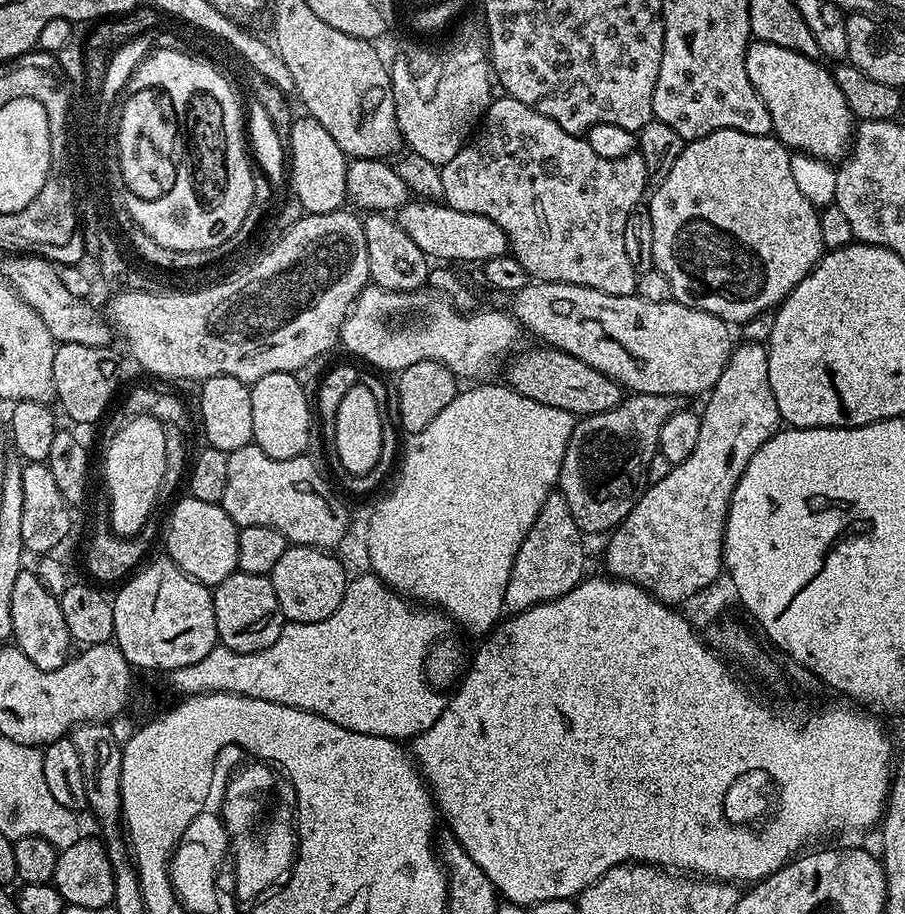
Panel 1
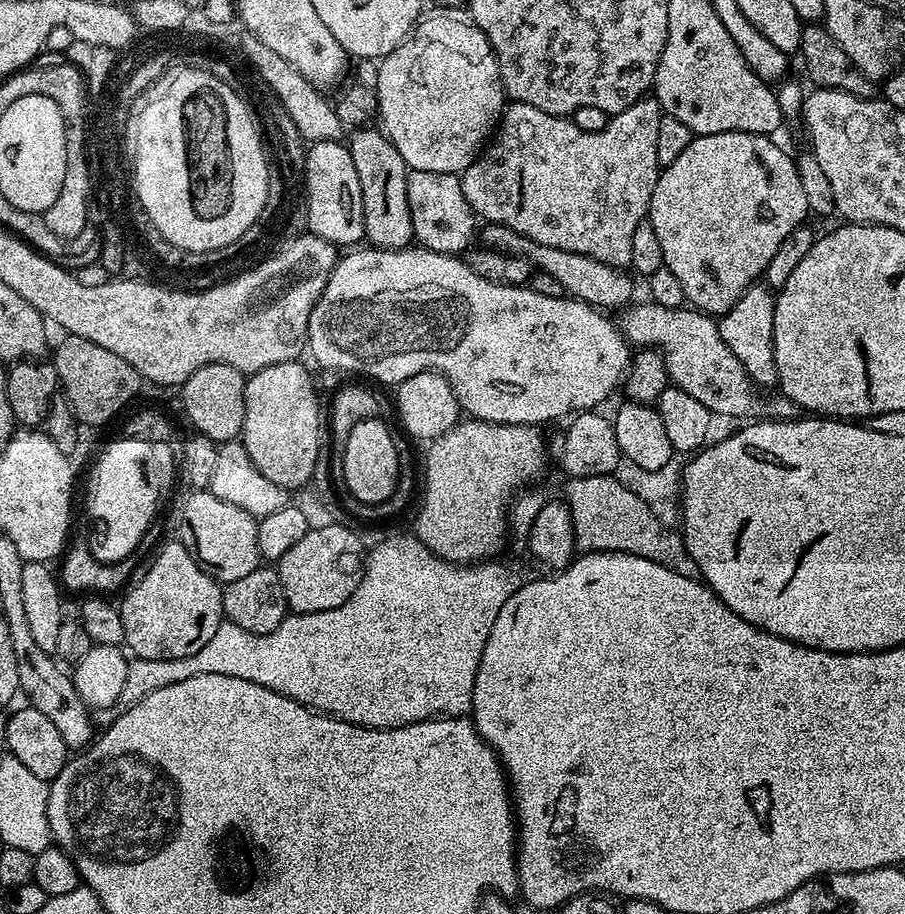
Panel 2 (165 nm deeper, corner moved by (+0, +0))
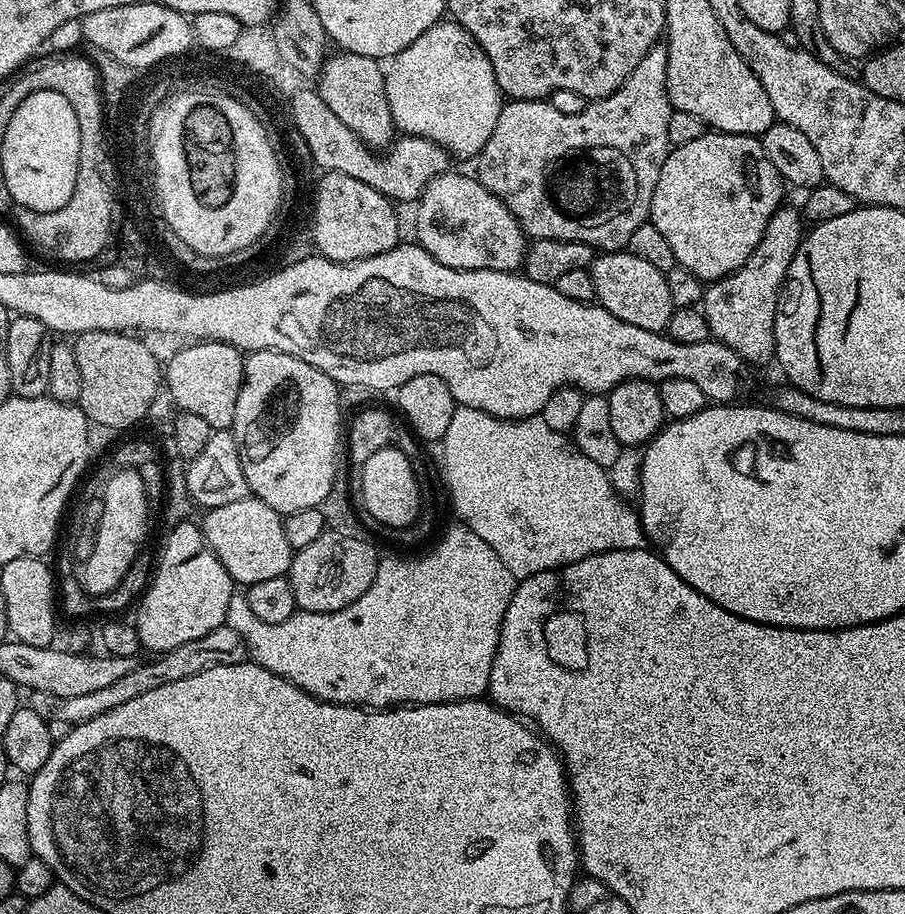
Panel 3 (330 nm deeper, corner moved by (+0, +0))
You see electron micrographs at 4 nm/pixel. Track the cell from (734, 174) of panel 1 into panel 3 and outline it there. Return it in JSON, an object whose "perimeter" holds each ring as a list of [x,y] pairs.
{"perimeter":[[[708,130],[695,142],[669,151],[666,162],[662,162],[662,174],[658,174],[658,186],[654,186],[648,215],[650,223],[658,226],[666,242],[670,242],[677,265],[702,281],[711,282],[729,276],[754,254],[770,218],[782,207],[784,191],[786,185],[774,170],[774,162],[766,158],[766,150],[757,137]]]}

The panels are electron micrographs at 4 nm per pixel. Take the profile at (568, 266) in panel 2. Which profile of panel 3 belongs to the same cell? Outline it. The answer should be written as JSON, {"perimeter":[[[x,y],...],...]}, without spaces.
{"perimeter":[[[621,250],[597,255],[590,271],[596,291],[595,303],[610,310],[614,318],[622,318],[630,326],[642,326],[642,330],[651,332],[664,332],[672,323],[670,288],[666,286],[666,274],[658,266],[650,266],[650,262]]]}

